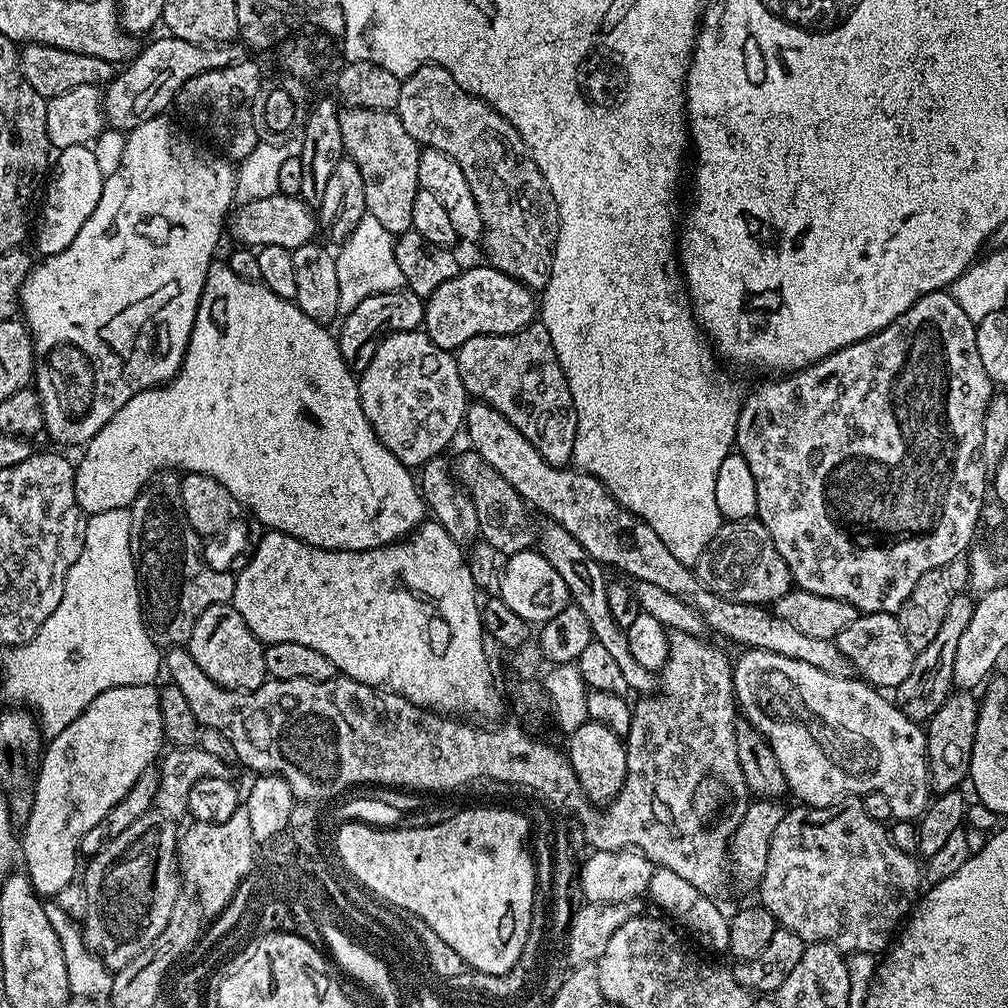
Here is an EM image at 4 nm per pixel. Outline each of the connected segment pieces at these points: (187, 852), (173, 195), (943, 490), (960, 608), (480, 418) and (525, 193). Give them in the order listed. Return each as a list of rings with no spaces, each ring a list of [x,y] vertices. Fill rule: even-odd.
[[[241,810],[230,814],[226,822],[202,822],[197,820],[189,823],[189,828],[183,829],[182,835],[178,840],[178,867],[183,883],[194,888],[195,894],[199,899],[204,900],[204,908],[209,912],[215,912],[224,901],[231,896],[232,888],[235,888],[236,881],[243,876],[245,868],[248,868],[251,860],[251,832],[249,825],[253,822],[250,814],[246,810]]]
[[[161,114],[150,118],[150,122],[142,122],[142,126],[138,126],[133,132],[127,133],[124,138],[124,149],[122,150],[122,162],[118,166],[118,170],[114,170],[114,174],[104,177],[104,184],[100,186],[100,197],[98,198],[98,206],[94,206],[94,214],[90,214],[90,218],[84,219],[82,230],[78,230],[78,234],[74,238],[74,242],[70,242],[70,246],[66,246],[66,250],[54,252],[43,257],[44,261],[37,263],[29,272],[24,280],[24,284],[20,287],[20,307],[22,319],[28,325],[28,331],[32,334],[32,342],[36,346],[36,370],[34,373],[34,387],[44,410],[44,432],[52,435],[60,444],[80,444],[87,445],[89,440],[94,438],[94,434],[98,434],[98,430],[102,430],[102,426],[106,426],[114,418],[114,414],[118,410],[122,410],[122,406],[126,406],[126,402],[130,402],[130,398],[134,398],[134,394],[138,394],[147,388],[159,388],[175,378],[176,373],[180,371],[180,363],[184,361],[186,354],[186,346],[190,342],[190,334],[194,326],[194,318],[198,310],[198,302],[202,298],[202,290],[204,283],[208,277],[208,272],[214,263],[212,255],[216,252],[216,247],[220,244],[220,235],[225,235],[226,221],[233,211],[234,201],[236,198],[236,178],[235,175],[228,176],[200,176],[200,156],[196,152],[180,152],[180,148],[176,144],[172,144],[172,136],[176,136],[180,132],[180,128],[171,120],[171,115]]]
[[[947,291],[928,292],[918,302],[914,302],[914,306],[910,306],[910,310],[906,310],[906,314],[902,314],[894,322],[890,322],[890,326],[886,326],[878,334],[874,334],[865,340],[854,342],[850,346],[846,346],[842,350],[822,358],[817,364],[810,365],[809,368],[802,368],[798,372],[790,372],[781,375],[779,378],[769,380],[772,381],[769,384],[762,385],[757,392],[752,392],[749,396],[747,393],[746,399],[741,403],[740,417],[736,423],[735,447],[740,455],[746,458],[746,466],[750,466],[750,474],[754,474],[754,486],[758,490],[756,516],[766,526],[766,530],[778,550],[778,554],[782,554],[782,558],[792,575],[793,585],[806,590],[810,594],[822,594],[826,598],[838,598],[839,600],[850,602],[856,607],[857,613],[860,614],[866,612],[891,612],[895,614],[899,612],[902,602],[906,602],[910,590],[914,590],[914,586],[918,583],[918,578],[922,578],[922,574],[926,574],[931,568],[943,570],[948,567],[951,560],[961,559],[967,553],[974,537],[977,535],[978,525],[982,520],[982,509],[986,504],[986,501],[984,501],[984,488],[986,492],[990,484],[984,467],[984,459],[980,457],[980,451],[982,450],[982,418],[986,414],[986,406],[991,402],[994,395],[994,385],[991,378],[986,374],[986,369],[982,366],[982,358],[978,358],[975,323],[970,318],[966,318],[965,312],[962,311],[962,306],[958,306],[958,302],[954,302],[954,298]]]
[[[954,594],[950,598],[950,606],[946,606],[946,618],[942,618],[942,627],[934,637],[934,642],[930,642],[926,650],[915,653],[910,674],[906,674],[906,678],[895,688],[895,703],[902,710],[902,714],[906,714],[911,720],[927,722],[947,702],[954,688],[952,675],[958,642],[974,615],[975,606],[976,600],[968,594]]]
[[[469,403],[468,413],[464,415],[463,431],[468,432],[468,440],[472,443],[469,444],[471,451],[477,452],[483,460],[490,462],[490,466],[494,466],[494,470],[498,470],[498,474],[502,474],[502,478],[506,478],[506,482],[510,482],[510,486],[514,486],[514,490],[518,490],[518,494],[524,499],[525,504],[531,506],[537,513],[540,511],[542,515],[548,516],[544,518],[547,518],[551,523],[565,528],[578,541],[578,546],[582,546],[582,550],[586,550],[590,559],[598,561],[604,565],[605,569],[617,568],[618,571],[633,576],[631,578],[633,581],[650,582],[651,585],[657,585],[660,589],[666,590],[667,593],[678,598],[678,601],[684,602],[686,606],[690,606],[690,609],[696,611],[704,620],[705,629],[711,630],[713,628],[718,635],[725,636],[726,639],[733,640],[736,644],[741,644],[739,646],[741,649],[761,648],[767,652],[782,654],[786,658],[798,658],[798,662],[807,662],[810,666],[818,666],[818,670],[826,670],[826,674],[849,675],[849,662],[842,654],[842,650],[838,650],[835,640],[810,638],[810,634],[802,634],[802,630],[790,626],[790,622],[786,622],[784,618],[778,618],[775,611],[769,610],[767,607],[734,602],[706,590],[706,586],[702,586],[702,582],[698,582],[695,571],[689,565],[678,562],[678,558],[674,558],[674,554],[670,554],[666,542],[662,542],[662,538],[658,538],[658,534],[654,534],[654,530],[650,530],[650,526],[646,526],[642,520],[636,519],[635,514],[627,512],[610,494],[610,490],[606,490],[602,481],[594,478],[589,472],[581,472],[575,467],[559,468],[546,462],[542,458],[542,454],[538,454],[538,450],[534,450],[534,446],[530,446],[530,442],[526,442],[526,438],[522,438],[522,434],[517,428],[510,426],[510,422],[506,422],[506,418],[502,418],[502,414],[498,414],[498,410],[494,410],[489,404]]]
[[[424,64],[414,70],[414,74],[403,77],[395,113],[417,144],[442,150],[454,158],[458,166],[462,166],[462,174],[466,174],[466,182],[470,182],[470,190],[474,190],[478,214],[482,214],[482,245],[488,251],[487,263],[502,270],[502,274],[520,280],[527,288],[543,290],[552,277],[552,251],[556,248],[556,239],[560,233],[558,206],[514,126],[510,126],[510,122],[498,115],[485,100],[462,90],[462,86],[454,82],[450,70],[437,64]]]

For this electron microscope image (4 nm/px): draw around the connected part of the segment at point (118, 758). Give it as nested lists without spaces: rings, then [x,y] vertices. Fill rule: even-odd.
[[[152,684],[114,686],[98,694],[98,698],[94,698],[94,702],[90,702],[90,706],[86,706],[86,710],[82,710],[66,730],[62,730],[62,734],[47,741],[34,776],[32,808],[22,824],[22,868],[37,896],[54,898],[62,886],[77,879],[76,856],[82,838],[86,838],[86,834],[106,818],[108,811],[130,794],[130,786],[134,786],[134,782],[138,782],[138,778],[142,778],[142,774],[161,759],[165,744],[160,694]]]

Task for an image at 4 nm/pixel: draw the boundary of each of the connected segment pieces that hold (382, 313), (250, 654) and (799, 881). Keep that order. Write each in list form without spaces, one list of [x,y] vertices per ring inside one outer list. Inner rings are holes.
[[[407,290],[374,294],[358,302],[358,306],[346,313],[338,324],[340,353],[349,370],[354,374],[364,372],[366,366],[370,366],[370,358],[374,358],[378,346],[387,336],[396,332],[417,331],[424,323],[424,305],[425,301],[418,294]]]
[[[230,602],[202,610],[198,622],[194,622],[194,630],[186,647],[207,676],[231,692],[253,692],[269,679],[264,657],[265,645],[252,633],[250,626],[246,626],[246,618],[242,618],[242,614],[238,614]]]
[[[848,798],[826,808],[795,807],[785,811],[774,838],[770,838],[766,874],[762,874],[758,885],[763,907],[770,909],[779,927],[789,928],[808,944],[830,943],[844,954],[883,953],[917,903],[922,885],[921,865],[894,846],[891,831],[866,814],[863,799]]]

